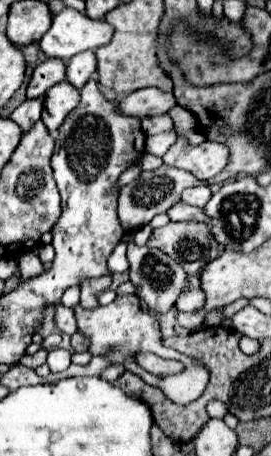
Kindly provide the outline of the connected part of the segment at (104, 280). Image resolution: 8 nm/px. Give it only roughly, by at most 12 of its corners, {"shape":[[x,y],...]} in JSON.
{"shape":[[109,275],[83,281],[85,307],[97,307],[97,293],[111,285]]}

